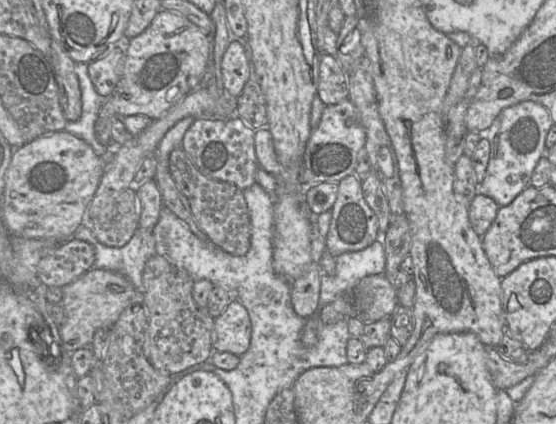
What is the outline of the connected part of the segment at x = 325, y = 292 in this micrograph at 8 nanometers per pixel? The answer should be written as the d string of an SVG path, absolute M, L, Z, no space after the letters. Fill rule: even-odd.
M379 233L379 238L365 249L342 253L336 257L335 275L321 273L319 309L343 294L350 294L363 277L385 273L386 256L383 243L384 234Z

